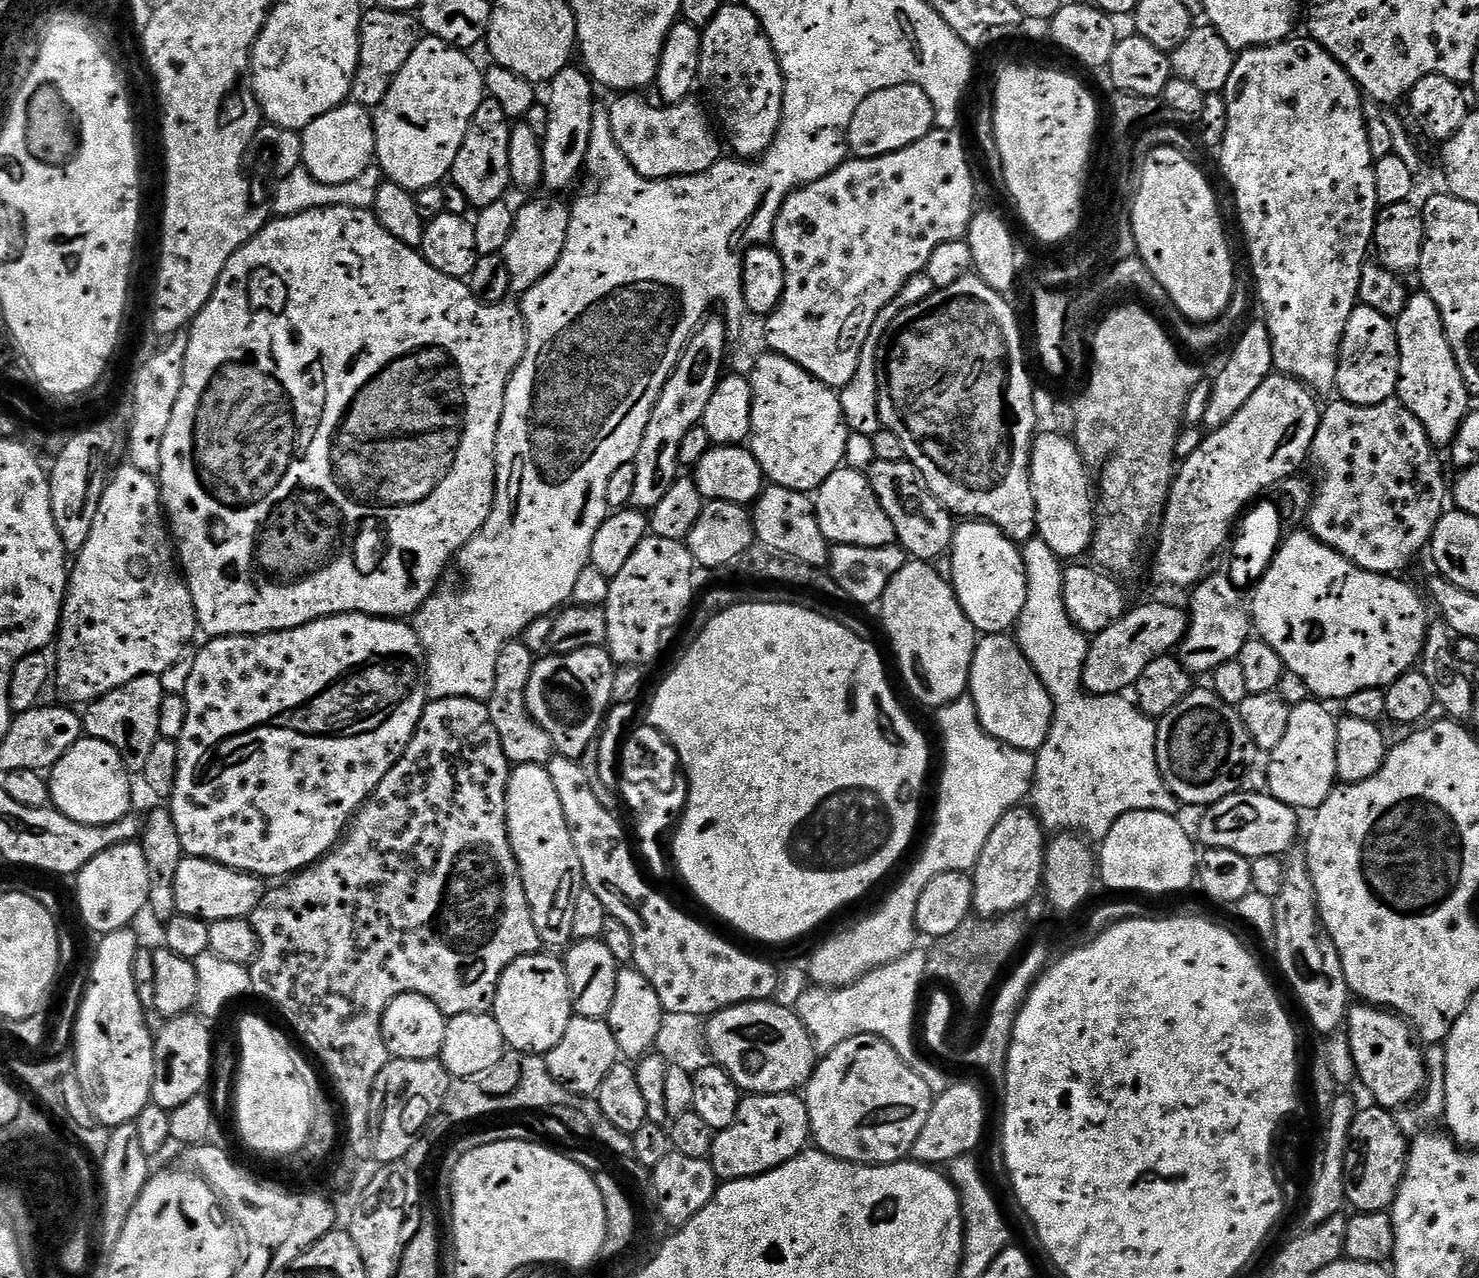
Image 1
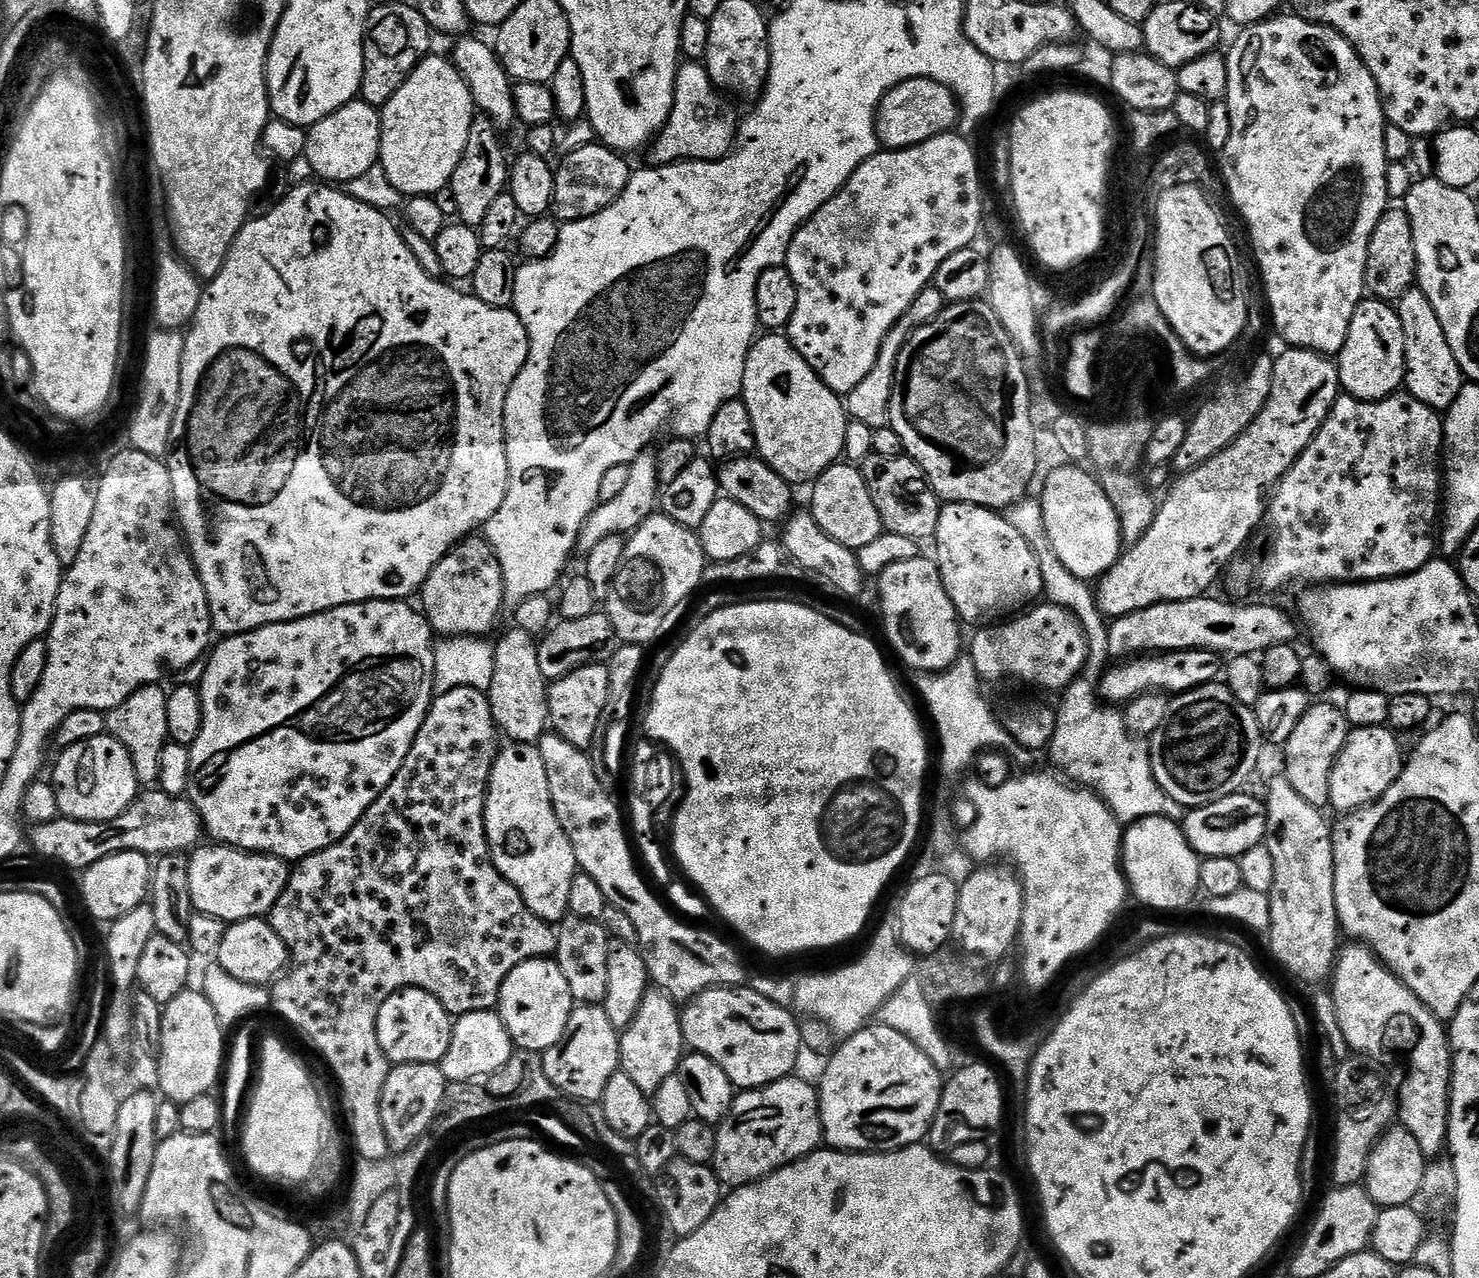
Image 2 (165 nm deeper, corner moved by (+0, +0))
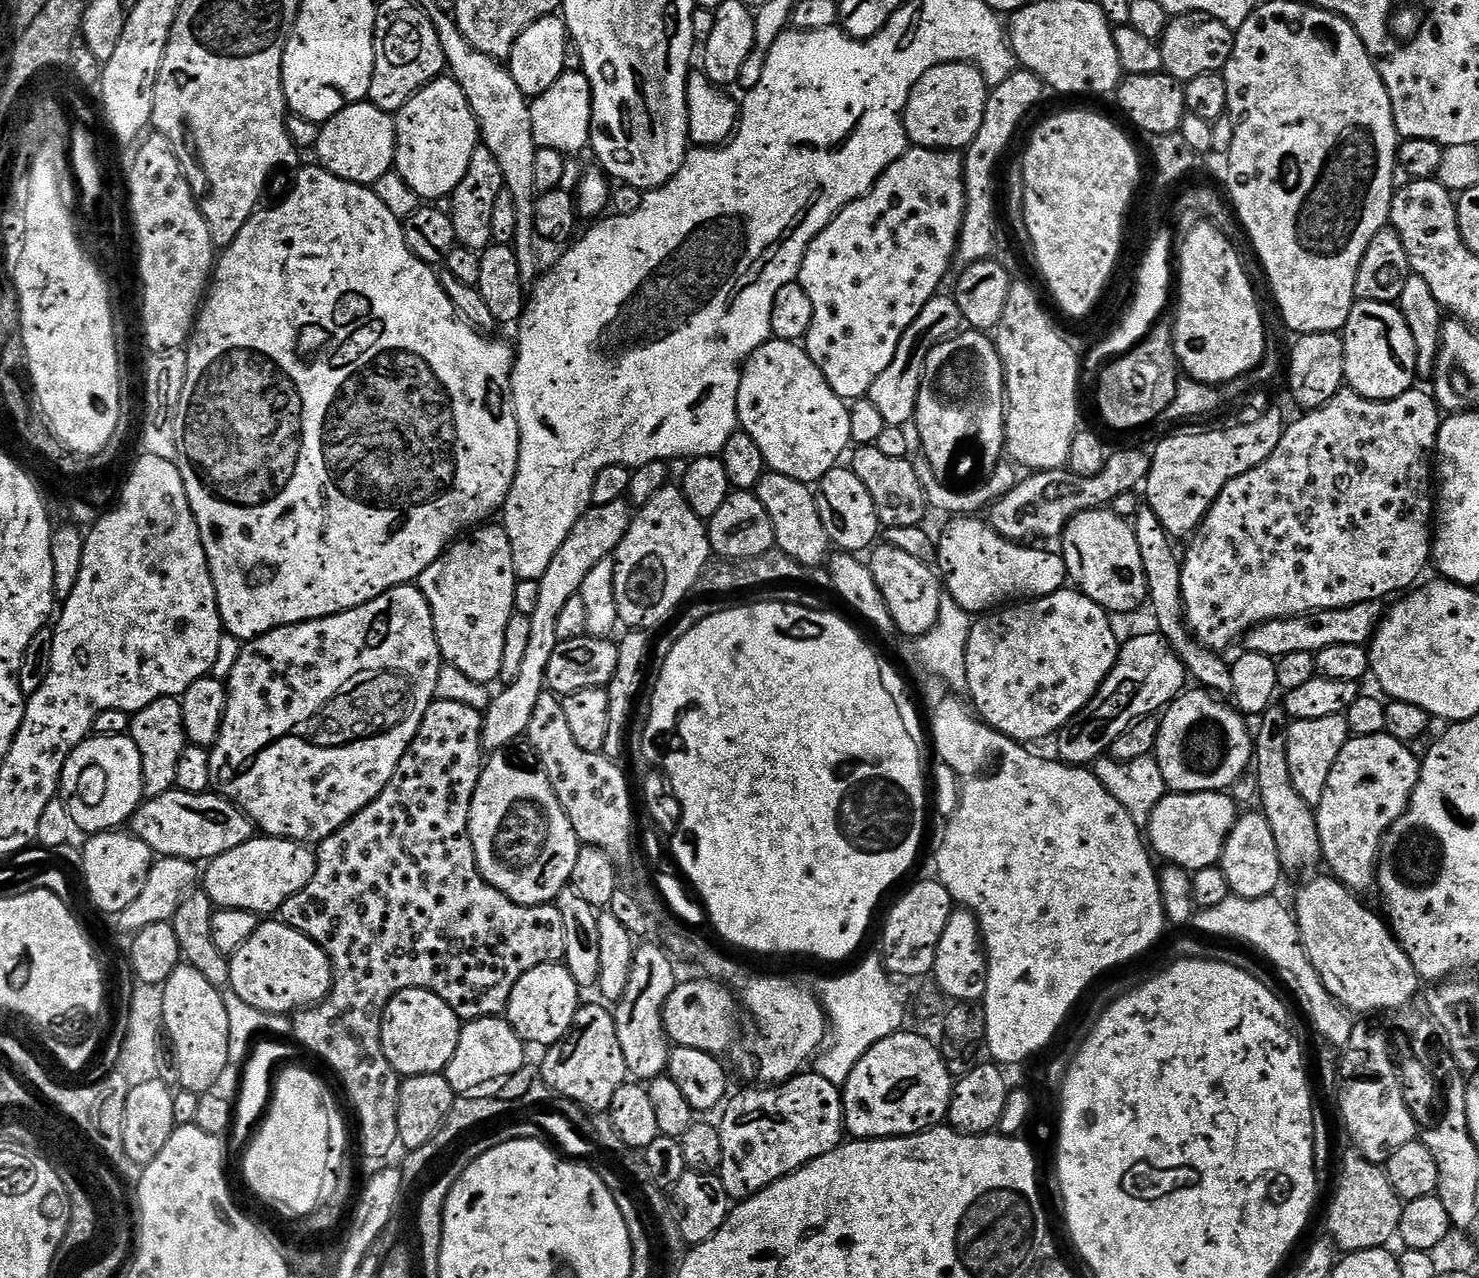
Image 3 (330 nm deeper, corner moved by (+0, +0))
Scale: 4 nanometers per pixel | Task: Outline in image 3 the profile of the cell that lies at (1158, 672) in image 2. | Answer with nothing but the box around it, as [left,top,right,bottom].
[1055,634,1185,766]

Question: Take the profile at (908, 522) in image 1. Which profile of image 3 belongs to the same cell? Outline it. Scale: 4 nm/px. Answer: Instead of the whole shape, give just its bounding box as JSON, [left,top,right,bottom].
[850,444,930,529]

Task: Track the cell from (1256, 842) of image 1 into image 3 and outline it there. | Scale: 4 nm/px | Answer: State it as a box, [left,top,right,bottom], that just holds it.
[1146,791,1238,873]

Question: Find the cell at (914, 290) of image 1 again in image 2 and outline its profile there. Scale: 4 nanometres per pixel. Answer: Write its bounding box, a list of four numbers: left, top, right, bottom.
[846,286,946,430]

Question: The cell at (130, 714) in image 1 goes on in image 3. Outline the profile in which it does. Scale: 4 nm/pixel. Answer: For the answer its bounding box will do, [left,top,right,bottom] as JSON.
[130,696,188,797]

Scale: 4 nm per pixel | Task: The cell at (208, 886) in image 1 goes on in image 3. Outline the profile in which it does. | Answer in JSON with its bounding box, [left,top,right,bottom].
[202,834,316,914]

